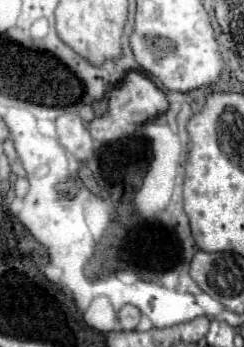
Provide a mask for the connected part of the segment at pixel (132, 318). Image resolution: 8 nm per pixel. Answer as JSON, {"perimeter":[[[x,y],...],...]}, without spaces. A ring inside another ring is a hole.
{"perimeter":[[[123,306],[117,316],[119,316],[119,322],[121,322],[121,330],[135,330],[135,326],[141,318],[141,314],[135,306]]]}

